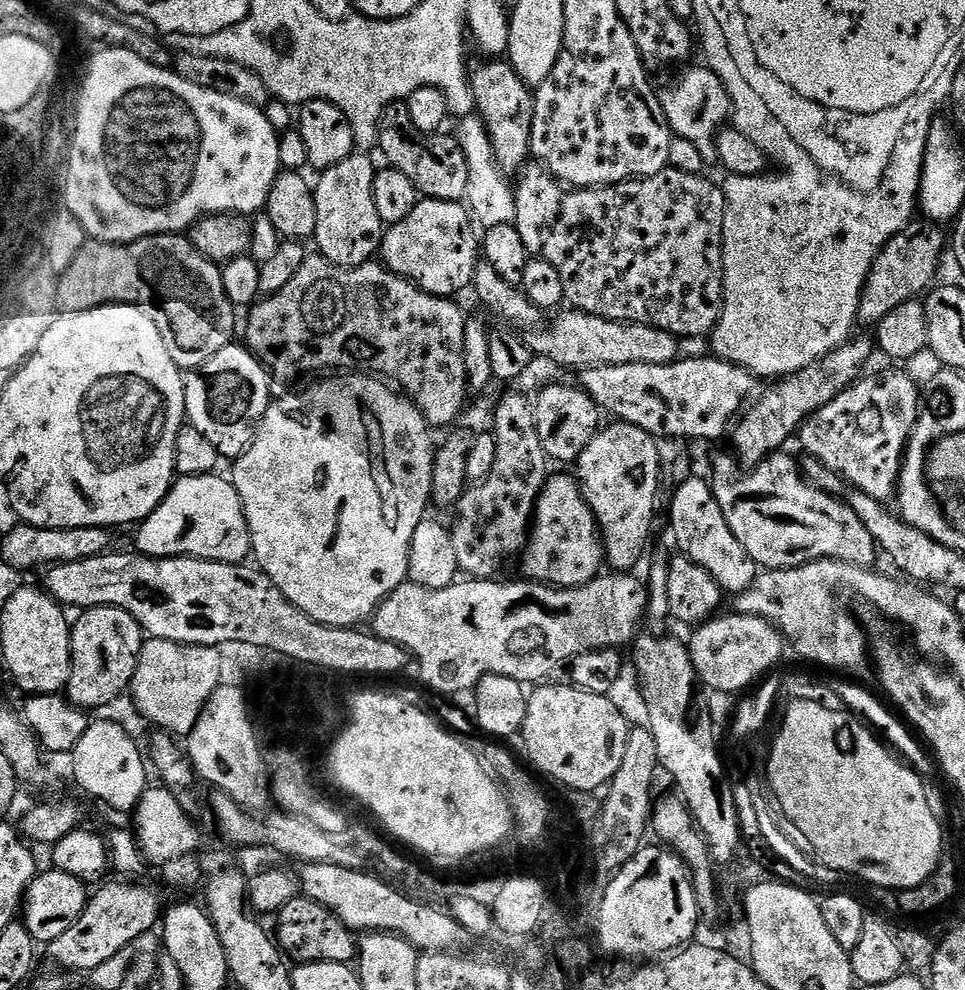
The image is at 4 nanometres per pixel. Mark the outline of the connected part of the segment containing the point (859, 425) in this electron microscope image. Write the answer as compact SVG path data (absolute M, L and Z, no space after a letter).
M889 370L875 379L864 378L853 383L826 406L819 408L801 424L798 441L808 451L809 457L821 460L827 468L843 476L855 491L865 492L870 494L870 498L888 502L891 501L891 496L893 499L897 495L908 440L912 437L921 411L919 386L906 373Z

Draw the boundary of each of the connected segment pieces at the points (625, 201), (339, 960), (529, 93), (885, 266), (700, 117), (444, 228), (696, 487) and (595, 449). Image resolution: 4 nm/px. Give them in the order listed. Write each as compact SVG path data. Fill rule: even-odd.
M532 162L523 169L522 175L519 177L519 179L521 178L520 185L516 184L514 188L516 198L516 218L514 223L516 225L516 229L518 230L518 234L522 234L522 242L526 246L529 257L550 262L550 266L554 266L554 270L558 270L558 274L562 274L562 290L564 291L564 299L573 309L575 309L575 311L585 312L586 314L594 314L598 318L606 318L607 320L627 320L629 323L645 324L651 328L666 330L671 336L675 336L677 338L704 338L716 329L717 324L720 323L720 315L724 310L724 213L726 211L723 187L721 187L719 183L711 184L706 177L707 175L704 174L698 176L695 176L694 174L682 174L678 170L667 167L664 171L659 172L658 174L646 176L638 180L624 180L620 184L609 184L603 188L577 188L575 190L569 190L565 187L565 185L561 184L547 168L544 167L543 163Z
M307 898L291 900L275 920L274 939L285 957L297 965L322 962L351 965L357 959L358 940L352 929L346 927L329 908L318 902Z
M492 58L489 64L480 64L470 72L472 93L476 99L476 112L488 129L493 143L496 162L504 173L519 173L529 163L532 151L533 89L512 69L511 63Z
M919 222L899 232L885 248L880 251L878 258L864 287L864 293L860 299L859 323L875 326L886 318L898 306L906 302L923 297L925 293L933 287L932 279L936 276L936 271L940 268L940 255L946 252L946 236L939 232L939 227L928 226L923 228Z
M687 68L669 88L659 89L660 104L673 137L686 138L686 142L692 143L700 151L704 161L712 162L716 160L717 133L729 123L732 115L732 99L728 97L726 86L718 74L711 68Z
M421 199L402 222L385 231L379 259L395 276L411 280L431 296L459 297L463 288L471 289L474 270L482 260L482 244L472 226L473 217L463 203Z
M681 479L677 483L680 485L677 486L676 493L672 496L672 536L676 539L677 546L680 547L677 549L683 555L689 556L694 562L698 562L698 566L710 570L710 574L718 581L725 593L739 594L744 592L747 588L751 588L755 584L758 575L758 566L750 558L750 554L746 554L742 542L738 542L738 538L734 538L730 526L722 514L722 506L718 506L716 493L712 491L711 483L707 479L692 479Z
M612 422L609 428L604 426L597 431L574 465L580 493L600 527L607 567L616 574L633 571L632 567L643 558L652 536L656 495L660 492L660 448L656 444L659 444L657 437L646 430L633 424Z

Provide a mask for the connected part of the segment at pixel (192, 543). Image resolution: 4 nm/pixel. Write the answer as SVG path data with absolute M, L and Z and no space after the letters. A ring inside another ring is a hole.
M220 474L180 476L138 531L135 551L142 556L193 556L223 564L244 564L252 556L252 535L240 495L231 479L223 480Z

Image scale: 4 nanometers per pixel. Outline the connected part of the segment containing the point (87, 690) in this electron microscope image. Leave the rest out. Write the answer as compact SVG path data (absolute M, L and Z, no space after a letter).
M87 608L79 616L71 625L72 668L64 692L76 708L93 710L112 703L131 687L144 631L132 614L121 608Z

